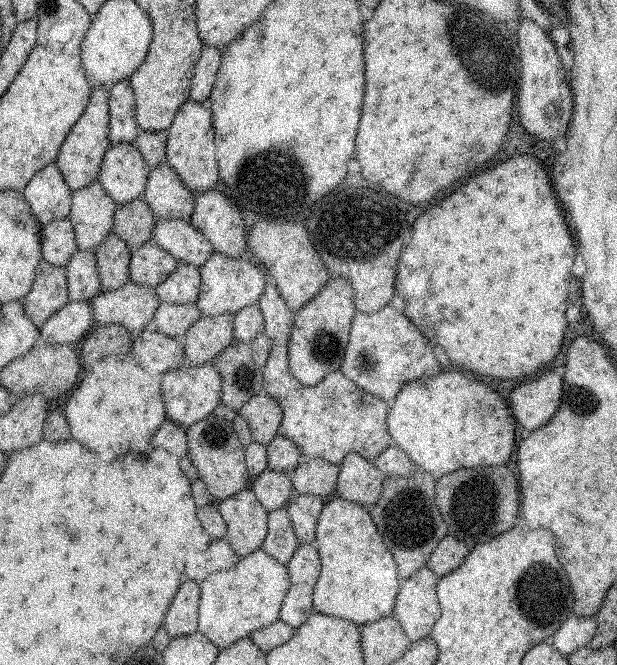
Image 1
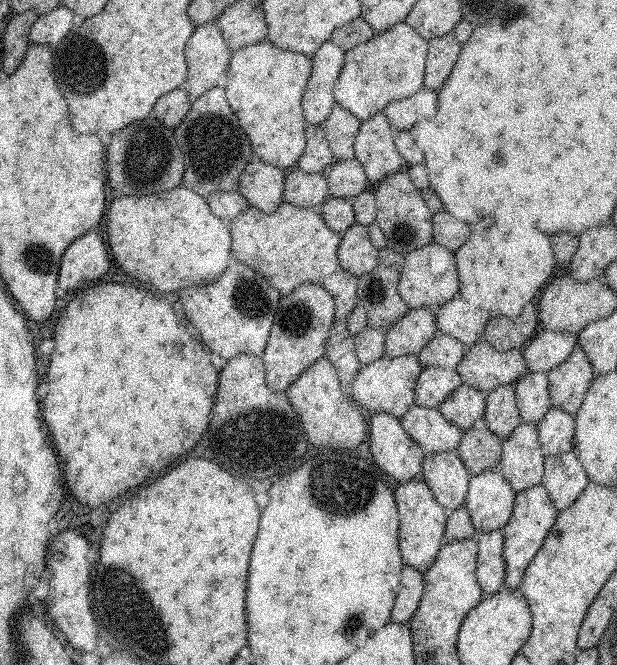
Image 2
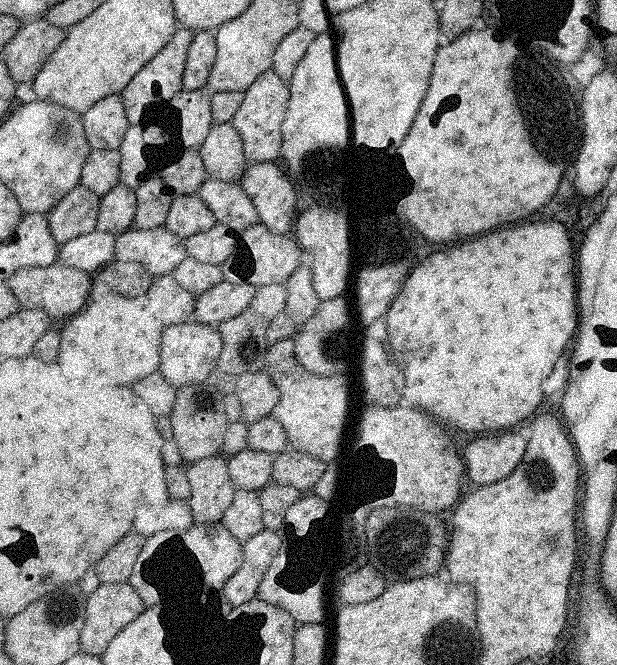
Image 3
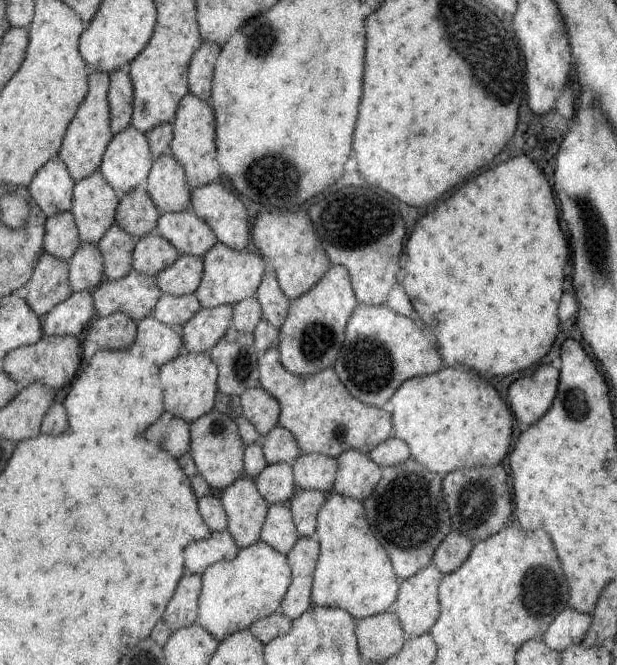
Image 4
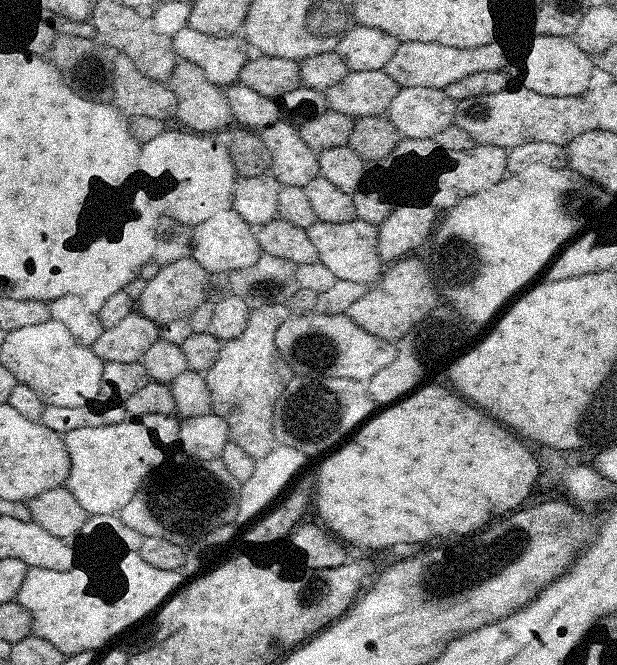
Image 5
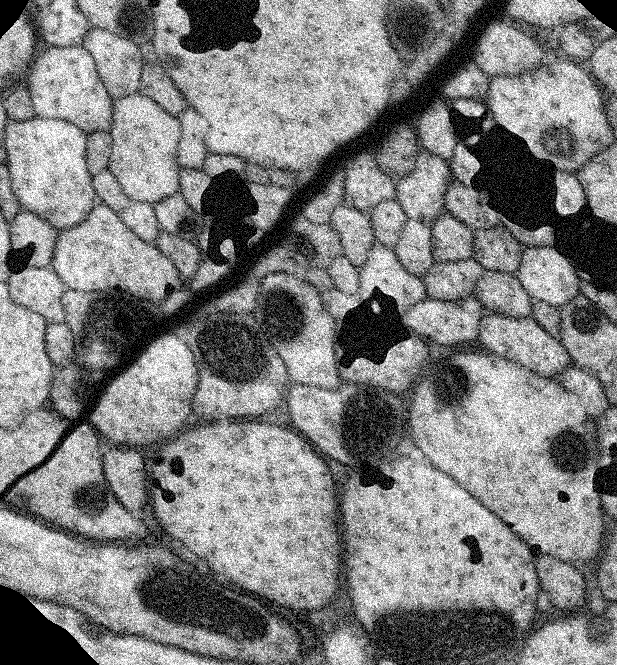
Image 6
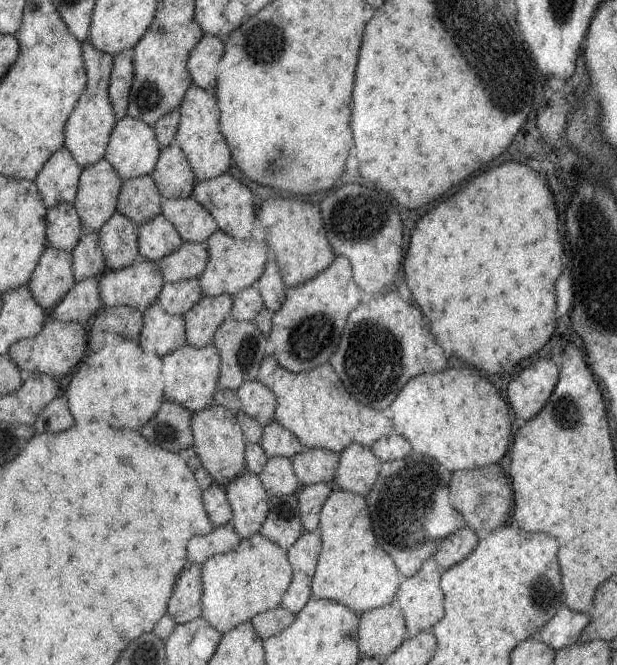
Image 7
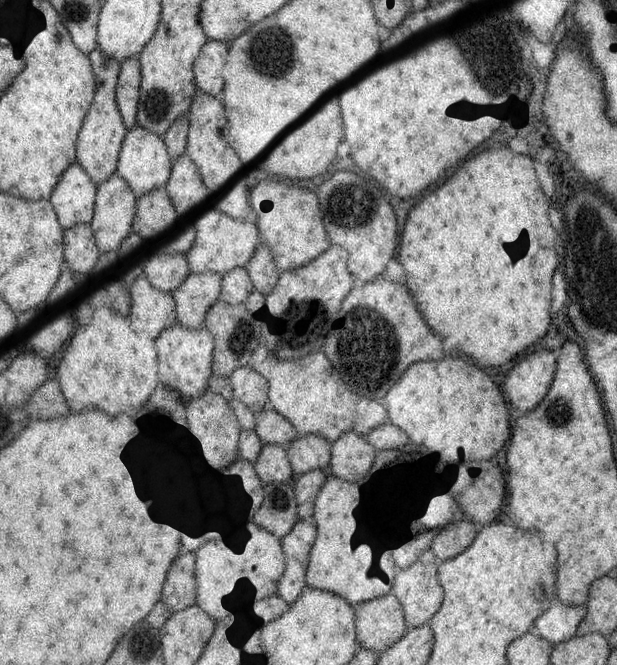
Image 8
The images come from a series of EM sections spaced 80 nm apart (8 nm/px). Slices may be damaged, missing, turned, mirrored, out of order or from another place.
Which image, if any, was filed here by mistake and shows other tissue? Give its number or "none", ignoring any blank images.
none

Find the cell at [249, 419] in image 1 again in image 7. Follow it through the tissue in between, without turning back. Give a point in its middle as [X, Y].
[255, 399]

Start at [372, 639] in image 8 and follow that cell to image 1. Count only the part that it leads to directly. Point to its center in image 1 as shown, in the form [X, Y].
[383, 642]

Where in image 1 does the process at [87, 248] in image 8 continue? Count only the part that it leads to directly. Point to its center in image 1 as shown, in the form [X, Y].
[58, 244]

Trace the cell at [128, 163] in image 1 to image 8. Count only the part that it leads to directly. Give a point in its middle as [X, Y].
[144, 161]

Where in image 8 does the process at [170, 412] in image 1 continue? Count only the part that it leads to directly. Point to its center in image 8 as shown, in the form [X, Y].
[184, 357]

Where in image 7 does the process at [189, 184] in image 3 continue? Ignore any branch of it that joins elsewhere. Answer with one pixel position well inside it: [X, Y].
[139, 200]

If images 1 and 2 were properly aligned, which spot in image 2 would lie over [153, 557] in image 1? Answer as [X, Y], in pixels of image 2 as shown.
[469, 112]

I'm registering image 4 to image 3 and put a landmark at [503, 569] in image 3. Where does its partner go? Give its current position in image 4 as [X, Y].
[567, 503]

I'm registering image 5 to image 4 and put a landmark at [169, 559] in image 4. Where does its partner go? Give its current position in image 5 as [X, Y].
[53, 284]

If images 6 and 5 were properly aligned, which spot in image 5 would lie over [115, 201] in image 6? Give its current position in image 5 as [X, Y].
[75, 421]

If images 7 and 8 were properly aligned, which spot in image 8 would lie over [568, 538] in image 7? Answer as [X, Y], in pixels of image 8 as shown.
[566, 534]

